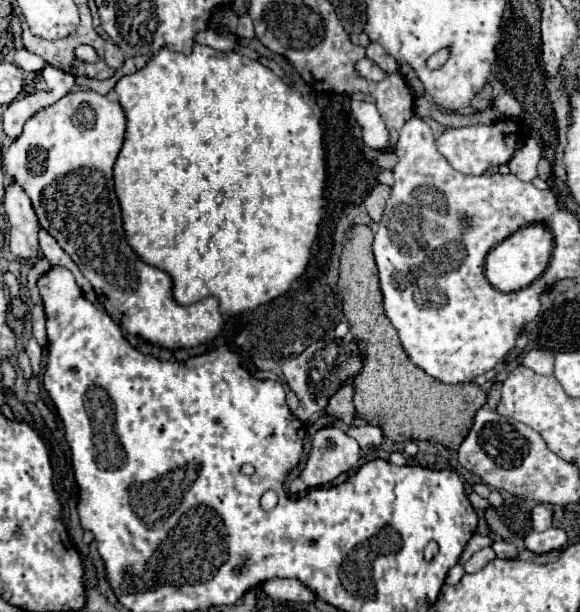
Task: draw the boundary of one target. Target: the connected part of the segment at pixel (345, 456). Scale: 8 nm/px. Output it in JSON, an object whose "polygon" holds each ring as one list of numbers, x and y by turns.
{"polygon":[[327,427,315,433,313,451,307,459,307,467,301,471,301,479,307,487,319,487,331,483,341,473,353,469,359,461,359,445,353,437,341,429]]}

